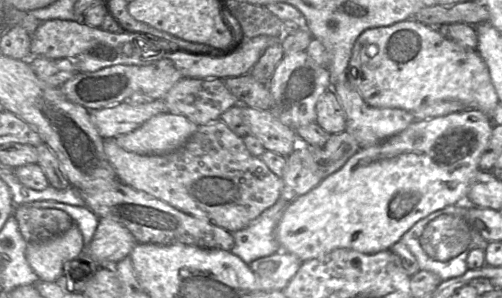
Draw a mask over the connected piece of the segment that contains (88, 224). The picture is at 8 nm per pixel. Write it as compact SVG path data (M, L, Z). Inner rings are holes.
M35 201L27 204L35 208L58 209L67 213L83 236L84 249L90 244L99 223L99 217L86 205L73 206L55 201Z

